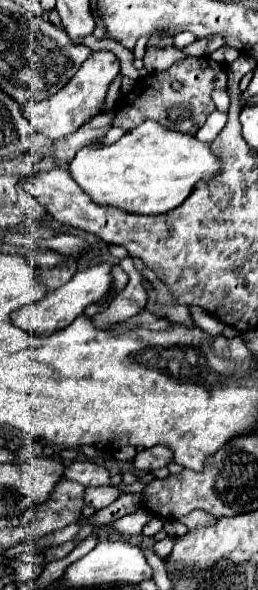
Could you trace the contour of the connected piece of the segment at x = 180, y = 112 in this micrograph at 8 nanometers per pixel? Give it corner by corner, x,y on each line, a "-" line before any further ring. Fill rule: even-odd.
189,56
185,60
175,62
169,70
163,70
163,72
157,72
155,76
145,76
141,80
137,80
135,88
119,104
113,126
119,126
123,130
133,130
139,124
143,124
145,120
155,120
171,130
179,130
179,132
193,136
203,126
207,116
215,110
211,92
227,89
227,82
227,72
220,63
-
173,80
183,80
185,86
179,92
175,92
171,88

